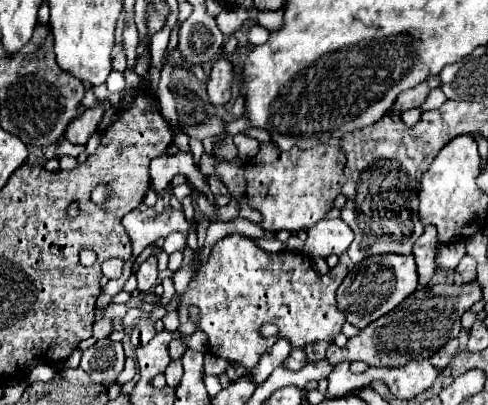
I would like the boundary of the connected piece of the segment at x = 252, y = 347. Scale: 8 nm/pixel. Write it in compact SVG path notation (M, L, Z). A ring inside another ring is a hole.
M230 234L222 238L220 242L214 244L210 258L200 266L198 274L192 278L192 282L188 284L186 292L180 298L180 306L186 306L186 310L178 310L178 318L180 318L178 332L194 334L194 330L202 330L208 336L208 348L212 354L232 364L240 364L244 368L254 366L254 362L258 362L258 358L266 352L266 348L272 348L280 338L288 340L294 348L304 348L306 344L338 336L342 324L346 322L346 316L336 308L336 290L346 278L348 266L344 262L338 262L338 268L332 268L326 276L320 276L312 270L310 264L312 262L302 254L290 254L290 252L268 254L260 250L252 238L240 234ZM190 306L200 308L202 320L198 328L190 322L190 318L186 318ZM262 324L278 326L278 336L262 338L258 332Z

